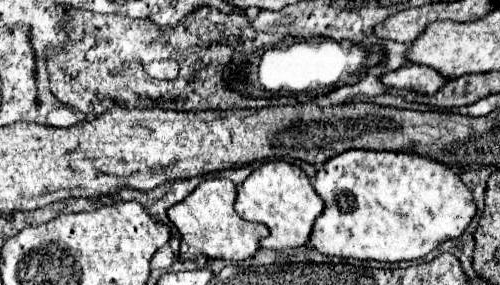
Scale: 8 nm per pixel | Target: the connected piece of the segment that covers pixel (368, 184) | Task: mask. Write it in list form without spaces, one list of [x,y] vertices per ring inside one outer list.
[[[346,150],[330,160],[314,174],[314,188],[324,200],[324,212],[316,218],[308,244],[324,256],[402,262],[424,258],[436,246],[450,238],[458,238],[476,214],[472,192],[448,166],[434,160],[404,152],[368,152]]]

